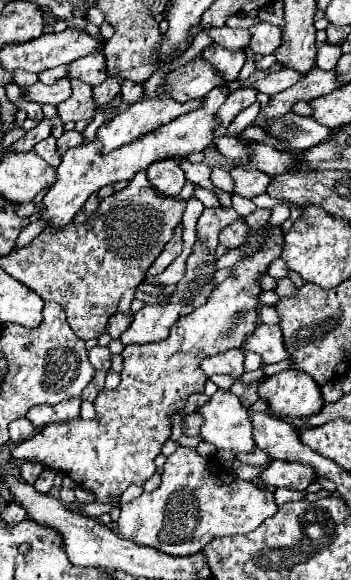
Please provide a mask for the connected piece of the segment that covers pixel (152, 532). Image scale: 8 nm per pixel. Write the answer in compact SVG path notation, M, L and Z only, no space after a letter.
M178 447L164 463L160 487L120 505L120 509L118 531L122 537L174 557L184 557L200 553L216 537L254 531L278 507L272 491L238 479L212 457L200 457L194 449Z

